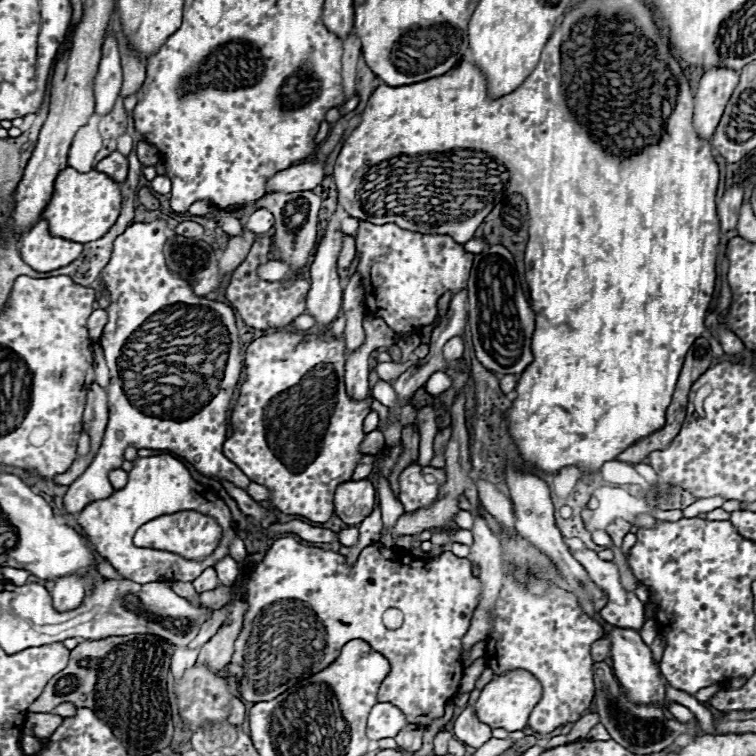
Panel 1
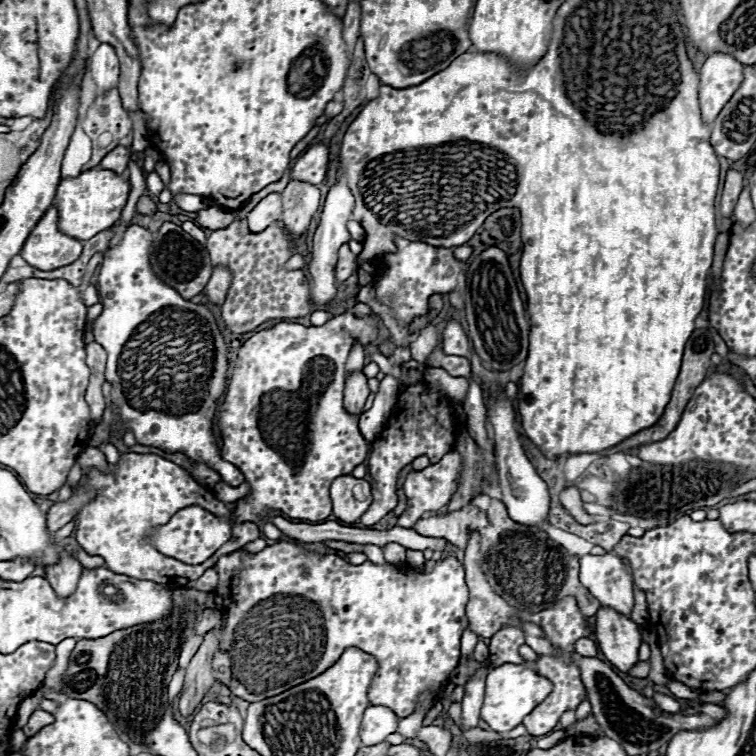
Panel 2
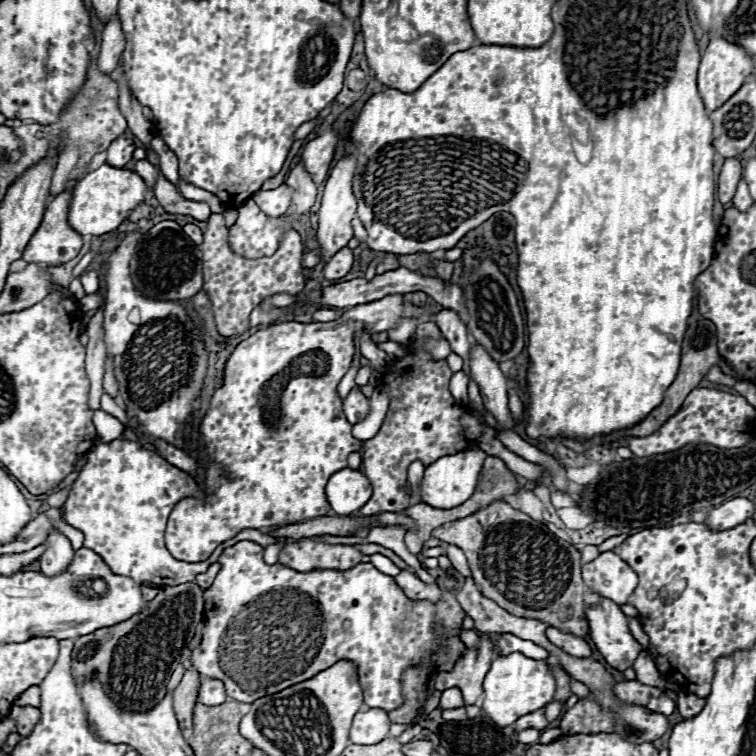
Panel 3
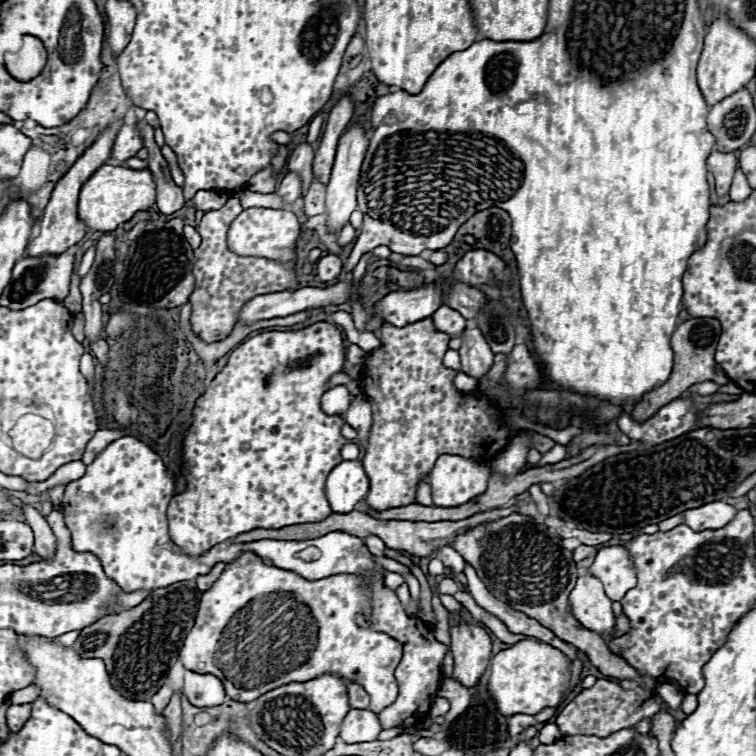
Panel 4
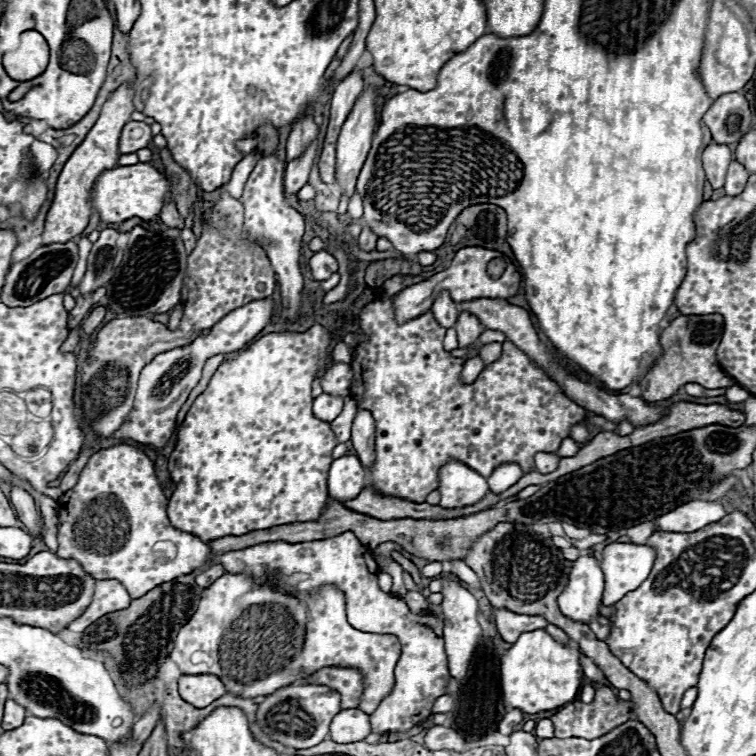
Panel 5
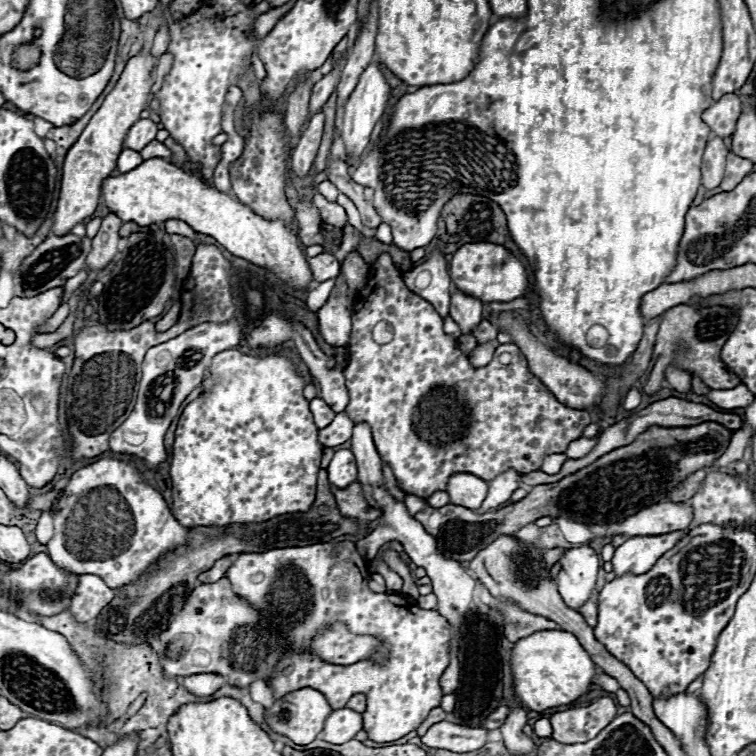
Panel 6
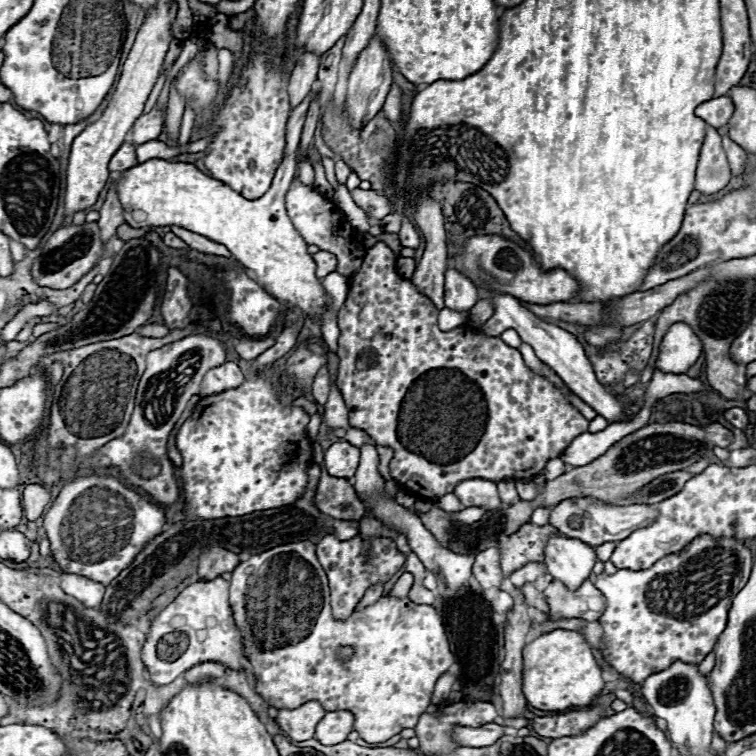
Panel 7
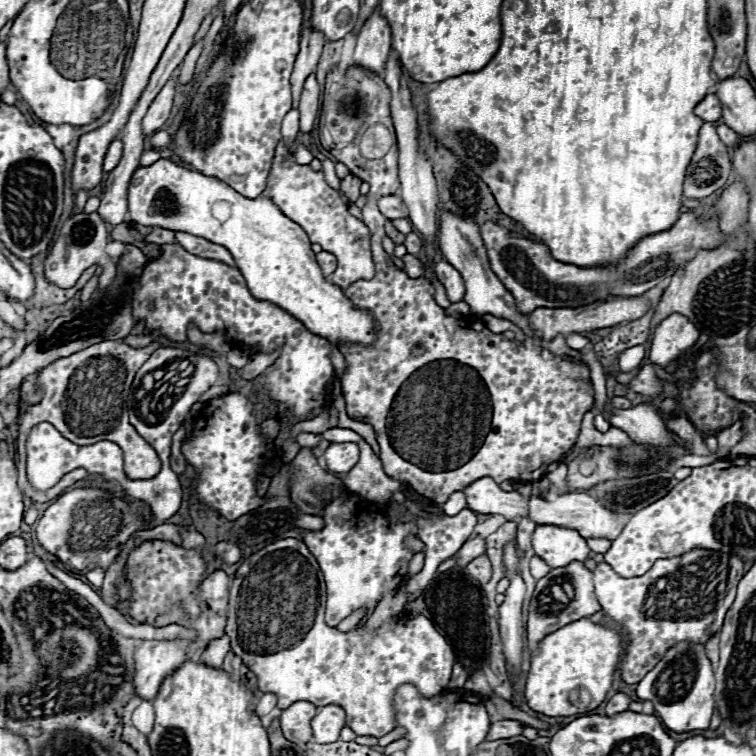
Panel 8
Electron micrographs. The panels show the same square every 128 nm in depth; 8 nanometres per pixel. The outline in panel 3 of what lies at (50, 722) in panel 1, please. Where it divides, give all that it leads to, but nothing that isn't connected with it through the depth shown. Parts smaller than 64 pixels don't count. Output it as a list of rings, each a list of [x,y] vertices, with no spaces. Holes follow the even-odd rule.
[[[12,706],[8,718],[16,722],[16,732],[20,736],[28,736],[36,722],[40,720],[40,710],[34,706]]]

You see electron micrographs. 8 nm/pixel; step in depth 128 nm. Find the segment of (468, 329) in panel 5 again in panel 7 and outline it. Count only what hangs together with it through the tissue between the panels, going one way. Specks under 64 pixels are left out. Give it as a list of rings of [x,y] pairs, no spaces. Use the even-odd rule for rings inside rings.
[[[454,268],[446,270],[446,306],[452,310],[466,312],[478,302],[478,292],[472,280]]]

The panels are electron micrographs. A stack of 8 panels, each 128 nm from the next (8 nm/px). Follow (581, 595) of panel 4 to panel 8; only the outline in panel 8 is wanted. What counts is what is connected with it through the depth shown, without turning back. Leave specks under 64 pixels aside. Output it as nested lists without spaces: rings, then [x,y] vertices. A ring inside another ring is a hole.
[[[540,524],[532,532],[532,546],[536,556],[540,556],[550,568],[562,568],[576,560],[586,560],[590,548],[586,540],[570,528]]]

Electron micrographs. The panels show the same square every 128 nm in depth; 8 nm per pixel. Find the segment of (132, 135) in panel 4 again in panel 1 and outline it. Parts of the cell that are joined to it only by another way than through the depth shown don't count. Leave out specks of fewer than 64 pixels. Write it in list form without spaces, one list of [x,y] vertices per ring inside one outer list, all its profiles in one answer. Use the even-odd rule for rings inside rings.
[[[112,152],[110,156],[106,156],[96,164],[96,170],[108,174],[116,182],[124,182],[128,174],[128,158],[122,156],[120,152]]]

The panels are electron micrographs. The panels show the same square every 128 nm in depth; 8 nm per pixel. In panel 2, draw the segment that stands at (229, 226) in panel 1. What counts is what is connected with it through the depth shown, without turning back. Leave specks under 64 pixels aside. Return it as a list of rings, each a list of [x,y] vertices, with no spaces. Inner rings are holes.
[[[206,208],[206,210],[198,210],[196,214],[198,214],[196,222],[204,228],[210,228],[210,230],[218,230],[218,228],[224,228],[234,222],[234,216],[230,212],[220,210],[220,208]]]

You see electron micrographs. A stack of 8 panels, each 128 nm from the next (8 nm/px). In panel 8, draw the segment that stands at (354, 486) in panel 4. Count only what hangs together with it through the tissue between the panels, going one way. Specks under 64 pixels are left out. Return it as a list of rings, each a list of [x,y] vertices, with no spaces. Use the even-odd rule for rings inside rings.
[[[344,442],[344,444],[330,444],[330,448],[324,452],[324,460],[330,472],[346,474],[360,456],[360,448],[356,442]]]

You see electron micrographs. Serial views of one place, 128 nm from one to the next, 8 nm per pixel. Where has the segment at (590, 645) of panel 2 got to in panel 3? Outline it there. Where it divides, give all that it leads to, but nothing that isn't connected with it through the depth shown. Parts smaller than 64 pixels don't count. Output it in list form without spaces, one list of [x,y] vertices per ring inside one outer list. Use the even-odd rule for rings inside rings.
[[[546,628],[546,638],[552,644],[560,646],[566,654],[572,654],[574,658],[590,658],[592,656],[592,650],[590,650],[588,642],[582,640],[582,638],[578,638],[578,636],[564,634],[564,632],[556,630],[556,628]]]

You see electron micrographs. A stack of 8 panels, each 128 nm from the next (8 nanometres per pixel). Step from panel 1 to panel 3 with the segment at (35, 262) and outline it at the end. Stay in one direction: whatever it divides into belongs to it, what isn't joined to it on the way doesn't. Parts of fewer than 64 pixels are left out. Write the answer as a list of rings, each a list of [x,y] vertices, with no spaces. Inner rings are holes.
[[[72,180],[70,186],[48,204],[42,224],[38,226],[24,250],[22,258],[26,262],[54,266],[58,262],[72,260],[80,252],[82,236],[74,232],[68,224],[68,208],[74,184],[76,180]]]

